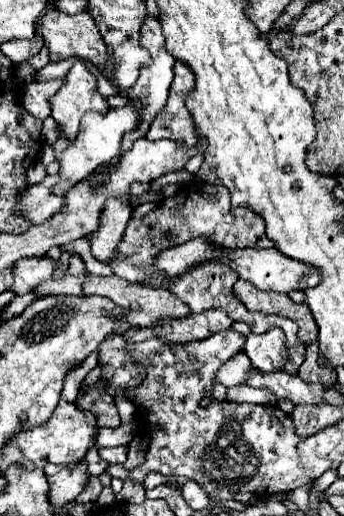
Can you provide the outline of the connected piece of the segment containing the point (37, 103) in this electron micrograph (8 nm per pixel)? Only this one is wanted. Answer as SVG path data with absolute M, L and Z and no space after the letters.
M53 79L46 82L33 81L26 85L22 105L34 117L44 121L51 115L49 99L63 85L64 79Z

